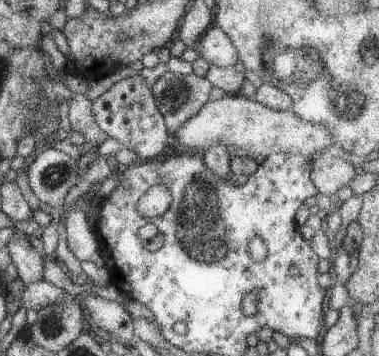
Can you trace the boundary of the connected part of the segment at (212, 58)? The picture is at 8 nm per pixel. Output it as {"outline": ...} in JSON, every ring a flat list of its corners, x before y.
{"outline":[[213,25,197,43,195,50,211,66,231,68,239,63,239,53,231,39]]}

